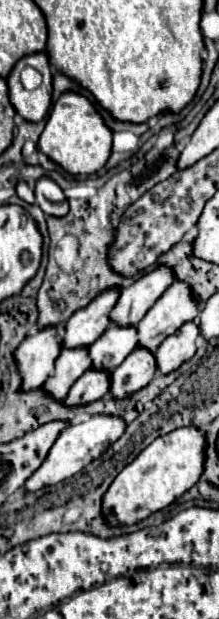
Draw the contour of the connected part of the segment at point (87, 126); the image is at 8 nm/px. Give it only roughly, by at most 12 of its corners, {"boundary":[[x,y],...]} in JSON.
{"boundary":[[76,91],[54,103],[38,149],[70,175],[100,171],[112,131]]}

